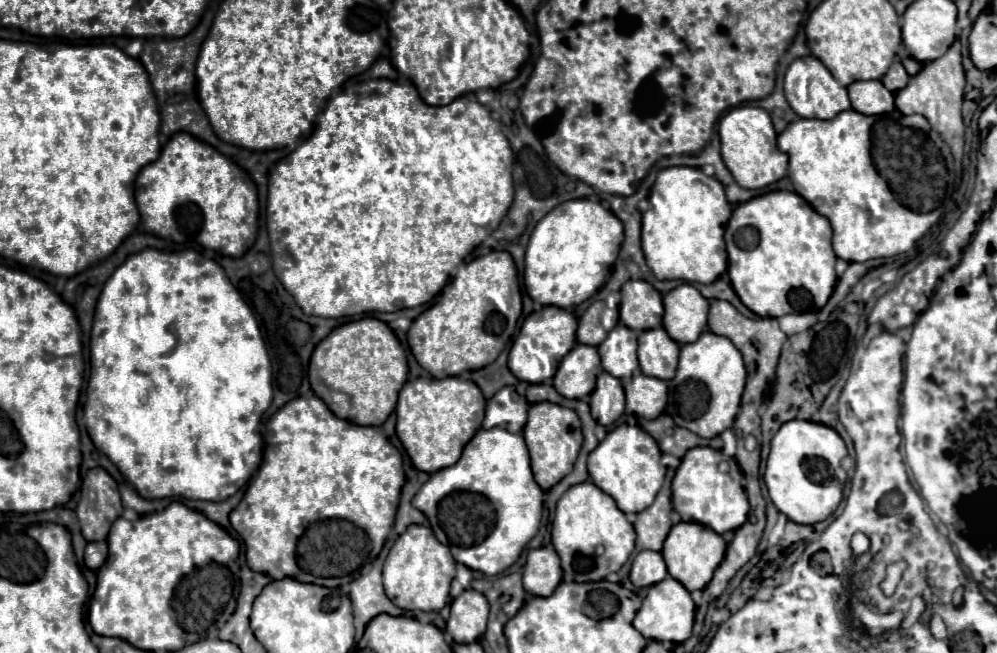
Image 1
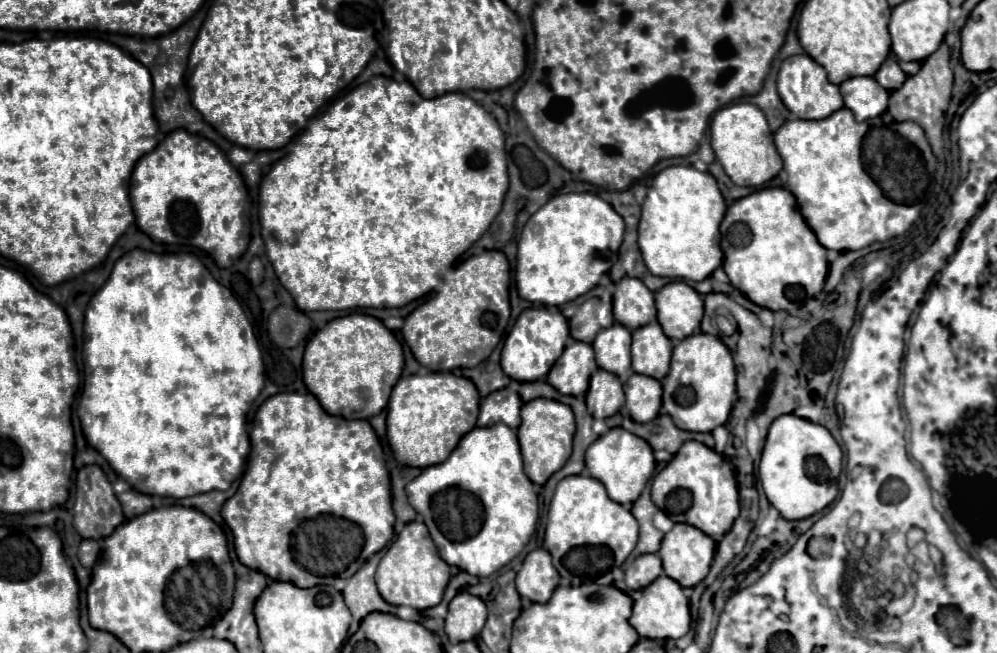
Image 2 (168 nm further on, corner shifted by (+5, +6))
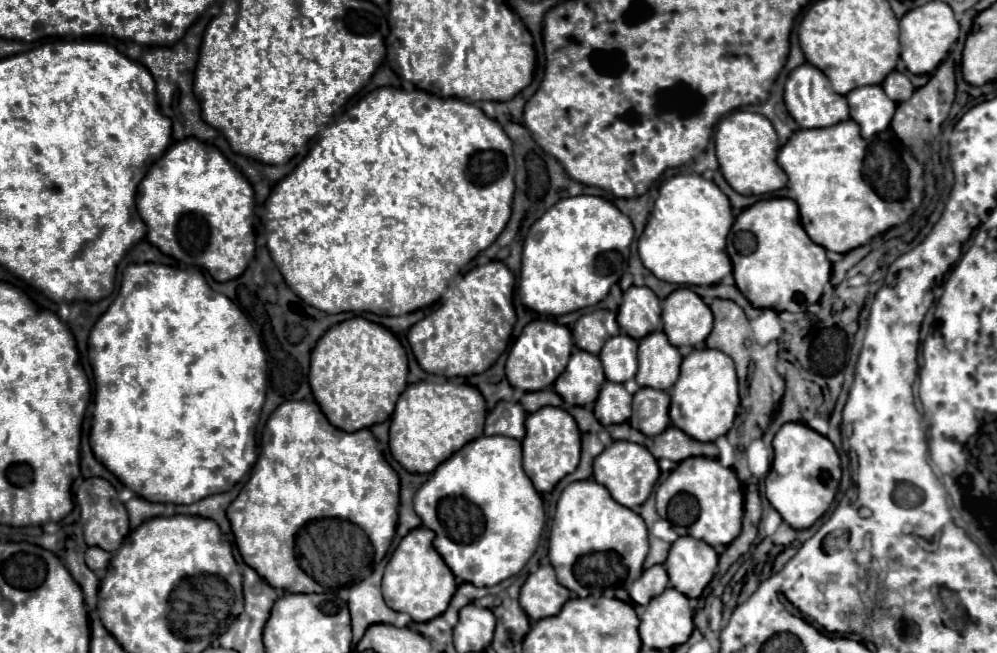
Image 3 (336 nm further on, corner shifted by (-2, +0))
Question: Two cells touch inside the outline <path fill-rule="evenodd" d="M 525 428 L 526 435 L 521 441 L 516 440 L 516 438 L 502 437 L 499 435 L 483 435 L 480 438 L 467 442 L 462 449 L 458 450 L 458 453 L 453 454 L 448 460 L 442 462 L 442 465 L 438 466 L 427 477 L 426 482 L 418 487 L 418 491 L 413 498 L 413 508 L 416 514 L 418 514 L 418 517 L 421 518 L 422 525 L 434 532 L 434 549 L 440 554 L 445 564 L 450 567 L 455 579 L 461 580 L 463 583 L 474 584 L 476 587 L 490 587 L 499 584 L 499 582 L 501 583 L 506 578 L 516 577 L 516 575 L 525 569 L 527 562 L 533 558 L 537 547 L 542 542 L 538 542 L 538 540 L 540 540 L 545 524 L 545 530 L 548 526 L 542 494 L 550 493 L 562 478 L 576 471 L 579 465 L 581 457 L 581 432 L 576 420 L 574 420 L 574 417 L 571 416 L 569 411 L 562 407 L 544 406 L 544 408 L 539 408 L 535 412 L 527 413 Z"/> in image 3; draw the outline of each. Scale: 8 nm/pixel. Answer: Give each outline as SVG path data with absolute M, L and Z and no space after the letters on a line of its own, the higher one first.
M544 406L527 413L526 435L521 440L523 449L523 468L526 475L541 494L550 493L558 482L576 471L581 457L581 432L576 420L562 407Z
M483 435L480 436L480 438L467 442L462 449L458 450L458 453L453 454L448 460L442 462L442 465L438 466L438 468L427 477L426 482L418 487L418 491L413 498L413 508L416 514L418 514L418 517L421 518L422 525L434 532L434 549L440 554L445 564L450 567L455 579L461 580L463 583L474 584L476 587L490 587L499 584L499 582L501 583L506 580L506 578L512 576L516 577L516 575L525 569L527 562L533 558L537 547L540 546L542 542L538 542L542 530L545 524L545 530L548 526L542 500L542 494L536 491L534 484L530 480L530 477L526 475L523 468L523 449L521 441L516 440L516 438L502 437L499 435Z

